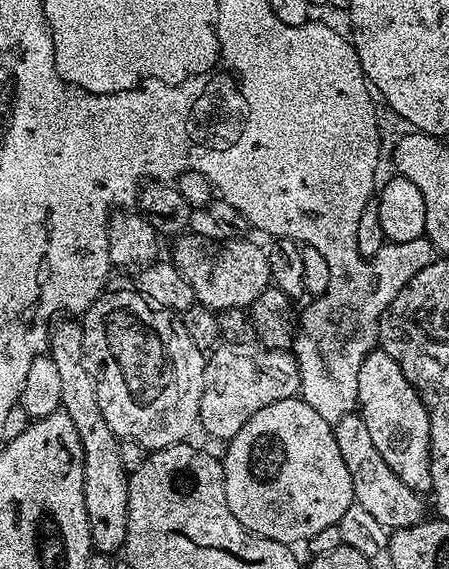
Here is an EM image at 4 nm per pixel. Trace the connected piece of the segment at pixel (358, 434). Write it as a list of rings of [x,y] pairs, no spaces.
[[[359,413],[344,415],[338,423],[333,424],[335,442],[339,445],[339,453],[347,464],[347,473],[351,473],[351,485],[355,502],[363,505],[379,525],[387,529],[410,527],[426,518],[425,503],[422,492],[411,489],[391,473],[391,465],[379,457],[379,449],[375,449],[375,441],[367,425]]]

